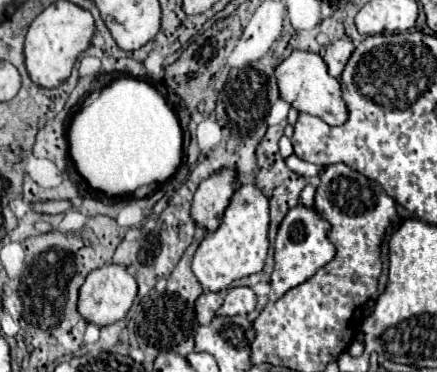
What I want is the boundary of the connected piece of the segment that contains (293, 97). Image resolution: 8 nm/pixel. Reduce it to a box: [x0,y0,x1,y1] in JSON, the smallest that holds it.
[276,50,348,126]

